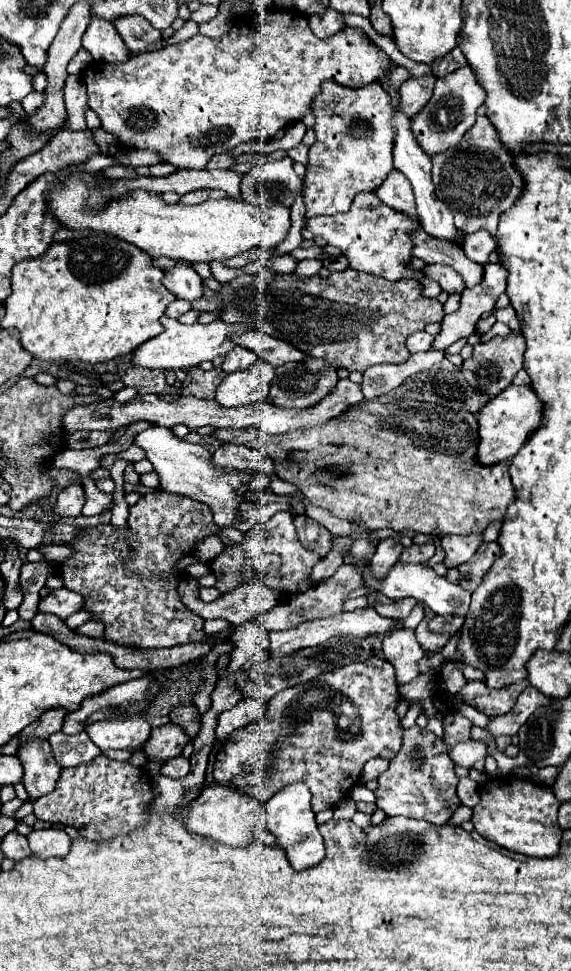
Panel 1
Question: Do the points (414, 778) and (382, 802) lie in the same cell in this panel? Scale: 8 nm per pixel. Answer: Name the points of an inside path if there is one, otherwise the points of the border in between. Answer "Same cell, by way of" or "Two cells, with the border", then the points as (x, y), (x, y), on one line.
Same cell, by way of (399, 793)

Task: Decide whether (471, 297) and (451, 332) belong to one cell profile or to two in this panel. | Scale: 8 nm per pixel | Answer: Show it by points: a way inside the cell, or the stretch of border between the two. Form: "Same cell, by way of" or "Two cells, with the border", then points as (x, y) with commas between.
Same cell, by way of (466, 314)

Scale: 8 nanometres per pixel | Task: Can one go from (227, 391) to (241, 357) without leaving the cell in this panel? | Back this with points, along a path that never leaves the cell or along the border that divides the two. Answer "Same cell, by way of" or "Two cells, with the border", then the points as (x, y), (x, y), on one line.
Two cells, with the border (226, 374), (237, 372), (240, 370), (246, 370), (246, 368), (249, 368), (252, 364), (254, 364), (254, 362), (256, 362), (256, 360), (259, 357)

